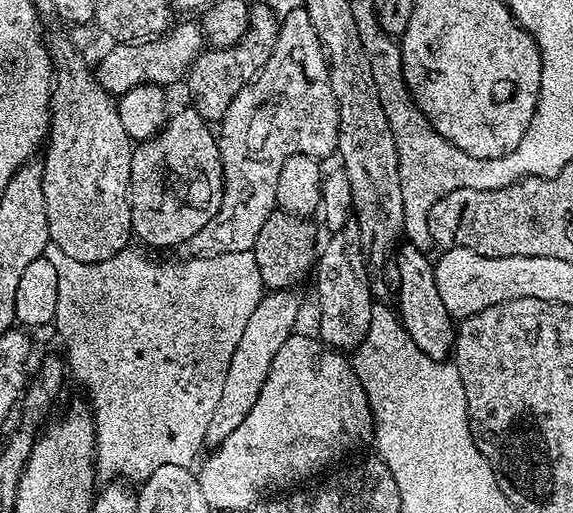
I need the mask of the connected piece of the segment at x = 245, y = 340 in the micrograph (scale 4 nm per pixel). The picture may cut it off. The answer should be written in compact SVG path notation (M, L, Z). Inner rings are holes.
M293 289L271 290L263 293L260 304L252 311L248 325L240 336L240 344L236 344L236 353L232 356L232 364L228 364L228 377L224 380L224 393L216 404L216 413L208 424L206 446L213 448L220 445L236 427L252 412L252 404L260 396L260 388L264 388L264 380L268 380L268 372L272 368L272 360L276 360L276 352L295 333L298 322L298 309L302 302L294 295Z

